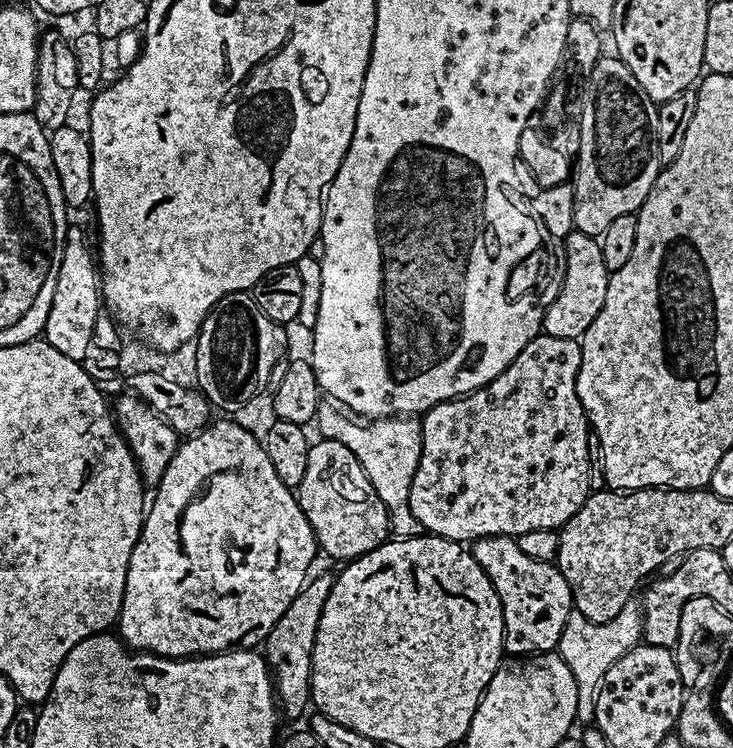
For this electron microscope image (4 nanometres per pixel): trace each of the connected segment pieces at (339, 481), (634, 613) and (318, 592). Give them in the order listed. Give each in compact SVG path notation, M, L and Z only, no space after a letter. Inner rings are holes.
M323 438L317 441L309 447L306 475L298 489L302 514L306 514L306 522L310 522L323 555L325 552L339 562L357 560L389 539L388 511L382 506L382 498L374 494L366 470L362 470L358 458L354 458L342 442Z
M632 602L625 604L618 618L610 618L610 622L595 624L575 610L566 618L558 655L566 662L566 666L570 666L570 674L574 674L574 682L578 682L576 719L581 725L588 726L593 723L596 715L596 691L600 688L606 670L610 670L610 666L614 666L614 662L618 662L622 654L635 648L641 640L642 612Z
M316 576L305 583L298 594L294 594L294 602L286 606L286 614L274 622L274 630L264 639L262 655L268 662L268 671L272 673L272 686L279 711L288 720L296 720L304 711L309 711L312 699L312 647L318 634L318 618L322 614L322 606L326 606L326 598L330 598L333 577Z

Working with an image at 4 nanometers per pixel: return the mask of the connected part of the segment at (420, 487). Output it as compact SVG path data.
M543 334L533 335L528 345L518 354L518 358L514 358L514 362L510 362L510 366L506 366L506 370L498 374L498 378L494 378L478 390L469 392L466 396L457 396L454 400L444 400L441 404L435 404L431 410L423 413L420 420L422 458L418 462L418 470L414 470L414 482L410 482L410 510L414 518L418 518L420 527L425 533L461 542L475 542L487 536L515 538L526 534L526 530L559 530L569 518L578 514L578 510L590 494L588 486L590 425L576 389L581 362L579 340L554 338Z

